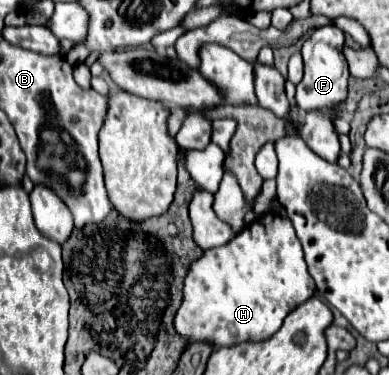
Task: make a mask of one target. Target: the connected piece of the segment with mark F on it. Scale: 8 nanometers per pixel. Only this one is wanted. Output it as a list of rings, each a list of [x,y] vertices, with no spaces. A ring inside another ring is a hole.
[[[321,26],[315,28],[313,34],[305,40],[303,44],[303,64],[305,64],[305,74],[303,80],[297,84],[297,106],[301,110],[317,110],[317,108],[333,108],[347,96],[347,78],[349,78],[349,68],[347,60],[343,56],[343,44],[345,36],[339,28],[335,26]]]

